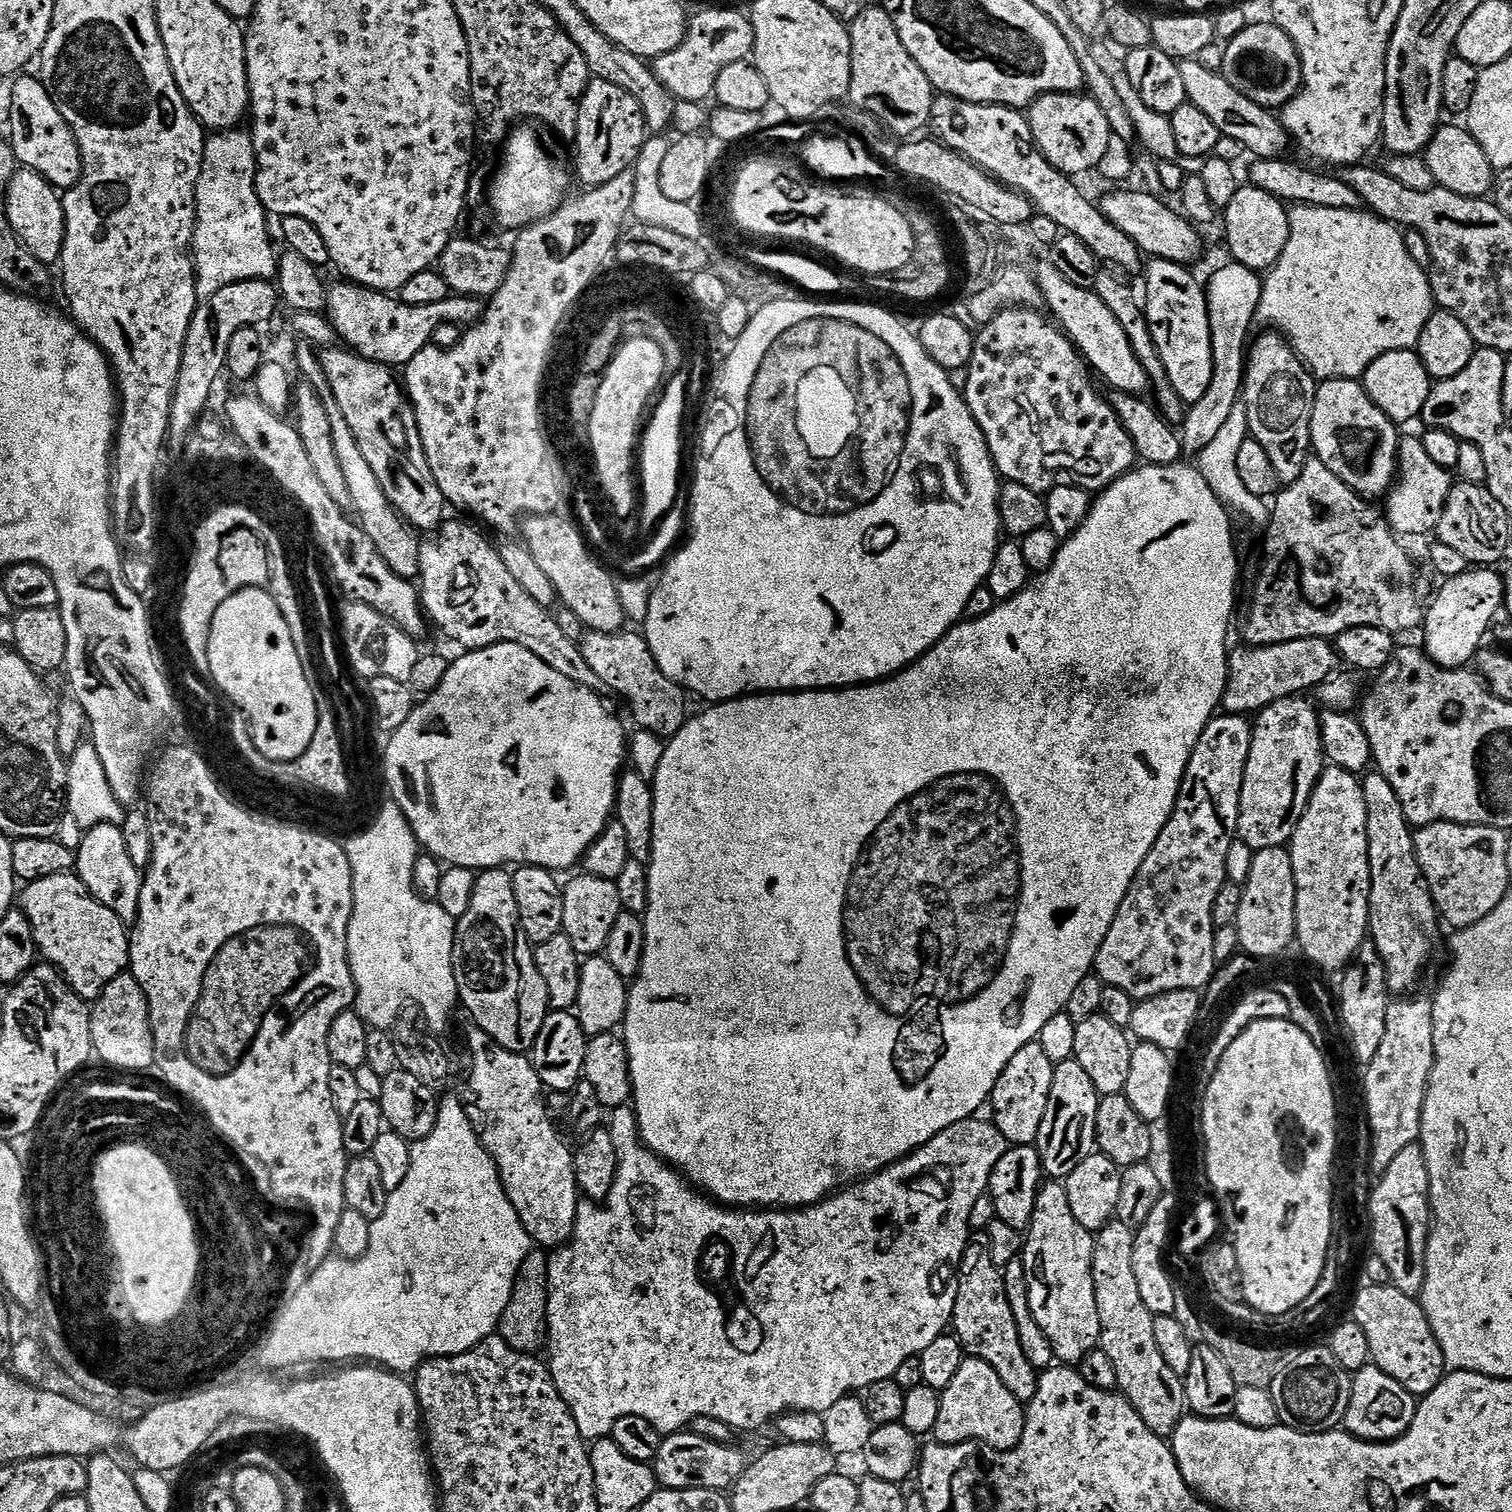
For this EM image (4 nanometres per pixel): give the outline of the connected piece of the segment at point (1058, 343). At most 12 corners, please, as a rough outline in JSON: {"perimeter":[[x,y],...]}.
{"perimeter":[[1030,308],[975,333],[964,401],[997,473],[1099,494],[1135,444]]}

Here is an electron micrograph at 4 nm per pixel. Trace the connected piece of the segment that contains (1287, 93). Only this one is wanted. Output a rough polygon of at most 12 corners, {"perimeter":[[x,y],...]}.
{"perimeter":[[1271,22],[1226,43],[1223,76],[1250,102],[1300,93],[1294,42]]}

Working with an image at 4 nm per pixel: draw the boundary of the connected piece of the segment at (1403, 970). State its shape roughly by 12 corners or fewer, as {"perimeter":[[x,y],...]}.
{"perimeter":[[1378,770],[1362,783],[1368,931],[1408,994],[1441,925],[1413,825]]}

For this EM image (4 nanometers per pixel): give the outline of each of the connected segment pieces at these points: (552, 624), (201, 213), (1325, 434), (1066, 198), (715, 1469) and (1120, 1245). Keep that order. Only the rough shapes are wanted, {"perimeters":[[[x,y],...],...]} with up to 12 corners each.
{"perimeters":[[[476,528],[421,543],[427,619],[461,649],[517,644],[604,688]],[[251,131],[204,141],[196,295],[272,280]],[[1360,380],[1317,387],[1312,447],[1346,486],[1383,497],[1399,427]],[[940,94],[930,132],[1097,261],[1140,247],[1030,139],[1023,111]],[[693,1430],[664,1436],[654,1461],[665,1489],[731,1489],[736,1448]],[[1095,1233],[1099,1347],[1115,1387],[1165,1438],[1184,1381],[1158,1351],[1134,1278],[1138,1241]]]}

